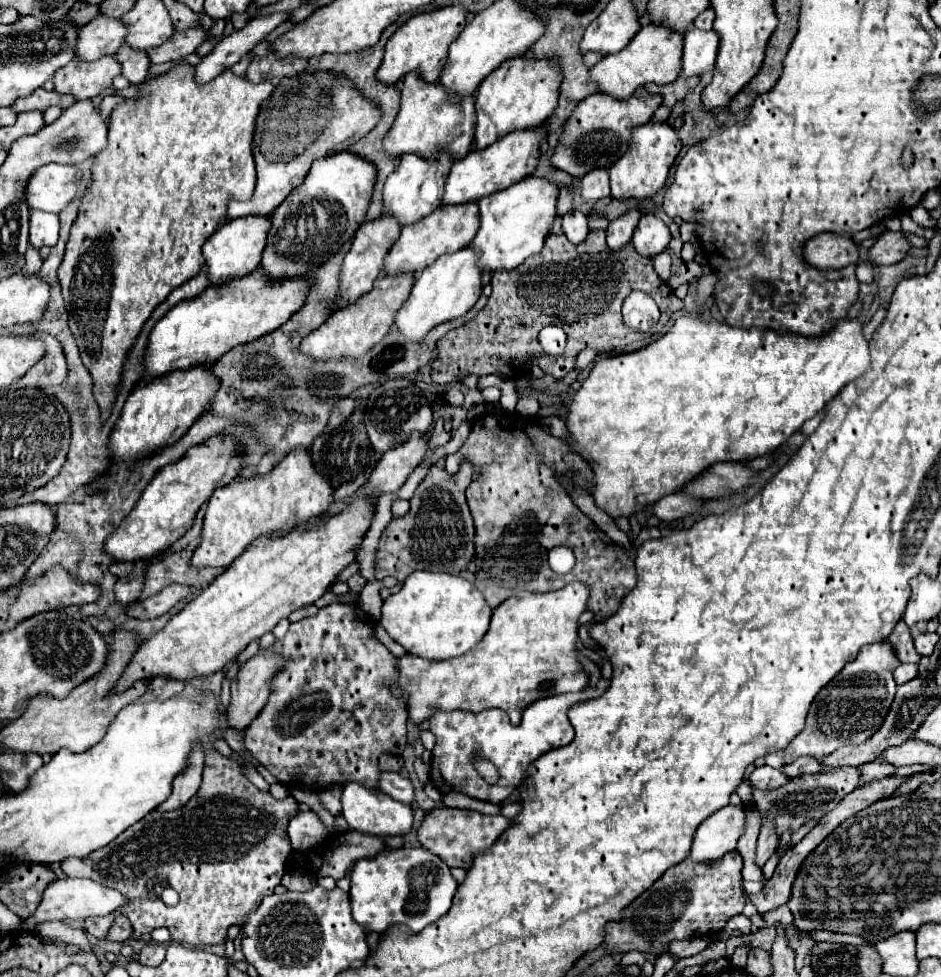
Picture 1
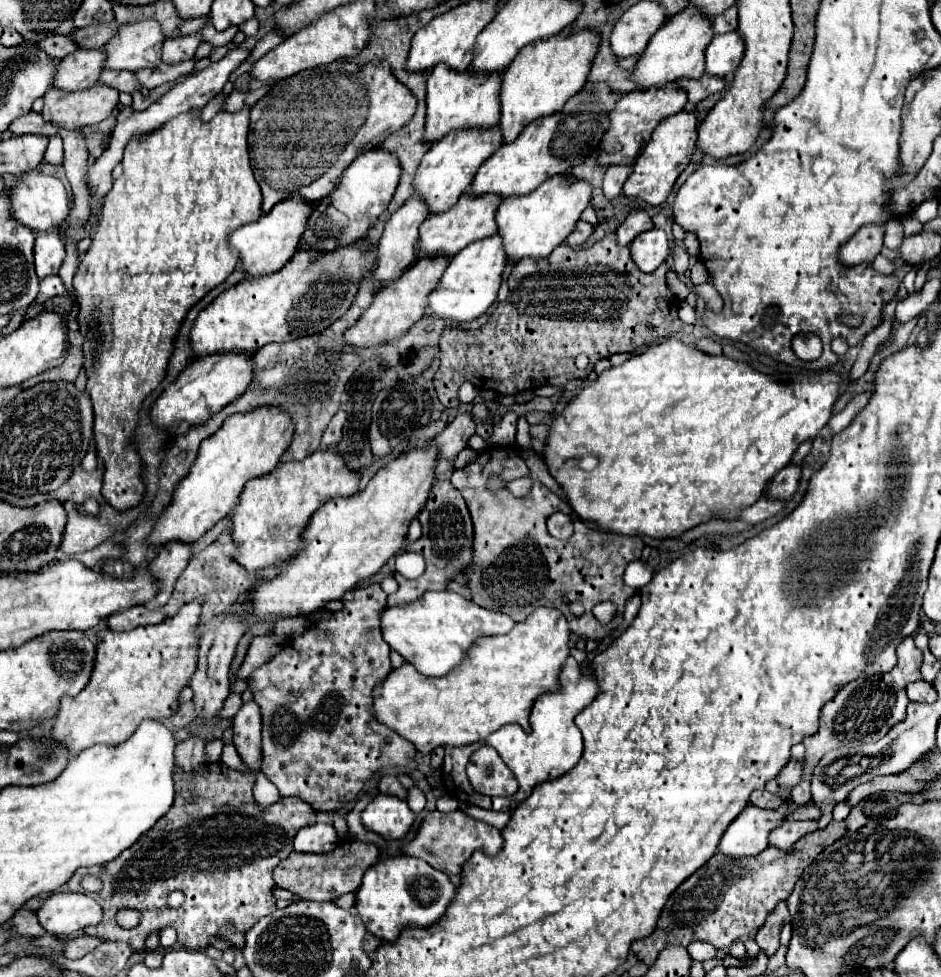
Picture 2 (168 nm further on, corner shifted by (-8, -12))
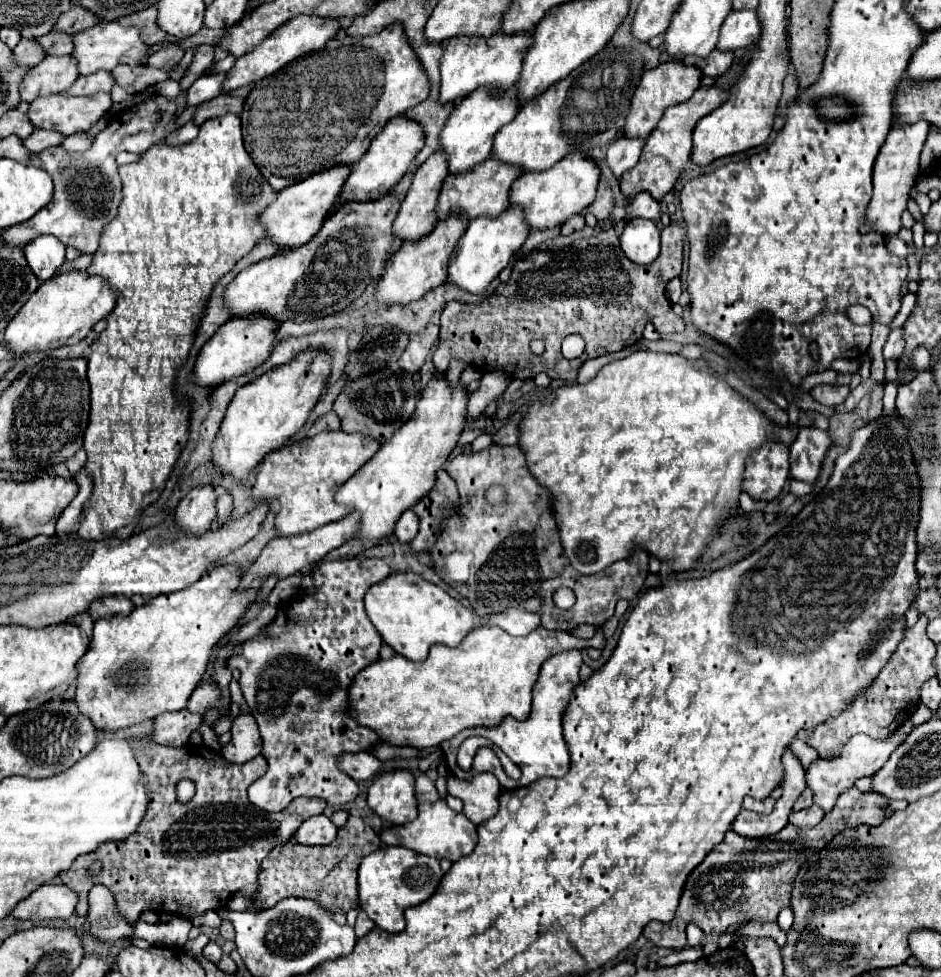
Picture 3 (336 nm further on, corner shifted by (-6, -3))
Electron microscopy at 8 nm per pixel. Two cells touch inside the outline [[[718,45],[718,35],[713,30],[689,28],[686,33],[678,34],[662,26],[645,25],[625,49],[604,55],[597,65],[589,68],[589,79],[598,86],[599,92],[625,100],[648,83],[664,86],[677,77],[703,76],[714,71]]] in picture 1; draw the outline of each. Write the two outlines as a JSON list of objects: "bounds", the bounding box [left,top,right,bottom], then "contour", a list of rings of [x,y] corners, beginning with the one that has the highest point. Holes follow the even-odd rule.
[{"bounds":[589,26,684,100],"contour":[[[662,26],[640,27],[625,49],[604,55],[597,65],[589,68],[589,79],[598,86],[599,92],[618,100],[631,97],[633,92],[648,83],[662,86],[673,83],[680,77],[683,38],[684,34],[678,34]]]},{"bounds":[680,28,718,77],"contour":[[[689,28],[683,38],[680,77],[703,76],[714,71],[718,45],[715,31]]]}]

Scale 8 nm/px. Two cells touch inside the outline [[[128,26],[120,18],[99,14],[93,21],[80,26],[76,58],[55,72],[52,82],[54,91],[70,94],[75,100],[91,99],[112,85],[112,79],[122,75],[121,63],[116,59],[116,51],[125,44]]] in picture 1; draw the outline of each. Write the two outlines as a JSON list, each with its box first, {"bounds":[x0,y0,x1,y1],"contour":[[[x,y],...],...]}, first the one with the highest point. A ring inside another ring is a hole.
[{"bounds":[76,14,128,61],"contour":[[[99,14],[93,21],[80,26],[76,58],[96,61],[103,55],[113,55],[125,44],[128,26],[120,18]]]},{"bounds":[52,54,122,100],"contour":[[[116,54],[103,55],[96,61],[74,58],[55,72],[52,82],[57,93],[70,94],[75,100],[82,100],[97,97],[119,75],[122,75],[122,68]]]}]

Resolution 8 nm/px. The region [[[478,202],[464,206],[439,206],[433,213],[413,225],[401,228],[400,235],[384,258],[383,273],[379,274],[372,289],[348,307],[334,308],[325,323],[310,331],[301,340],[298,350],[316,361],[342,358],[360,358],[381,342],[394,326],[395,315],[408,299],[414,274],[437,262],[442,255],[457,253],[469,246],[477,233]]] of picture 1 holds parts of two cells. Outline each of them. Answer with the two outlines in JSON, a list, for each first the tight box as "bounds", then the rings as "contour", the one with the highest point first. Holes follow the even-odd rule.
[{"bounds":[383,202,479,276],"contour":[[[478,202],[464,206],[439,206],[433,213],[413,225],[401,228],[400,235],[384,258],[383,273],[391,276],[418,274],[442,255],[457,253],[469,246],[477,233],[479,222]]]},{"bounds":[298,274,414,361],"contour":[[[379,274],[372,289],[348,307],[334,308],[325,323],[310,331],[301,340],[298,350],[316,361],[342,358],[360,358],[374,345],[381,342],[394,326],[395,315],[408,299],[414,282],[414,274],[391,276]]]}]

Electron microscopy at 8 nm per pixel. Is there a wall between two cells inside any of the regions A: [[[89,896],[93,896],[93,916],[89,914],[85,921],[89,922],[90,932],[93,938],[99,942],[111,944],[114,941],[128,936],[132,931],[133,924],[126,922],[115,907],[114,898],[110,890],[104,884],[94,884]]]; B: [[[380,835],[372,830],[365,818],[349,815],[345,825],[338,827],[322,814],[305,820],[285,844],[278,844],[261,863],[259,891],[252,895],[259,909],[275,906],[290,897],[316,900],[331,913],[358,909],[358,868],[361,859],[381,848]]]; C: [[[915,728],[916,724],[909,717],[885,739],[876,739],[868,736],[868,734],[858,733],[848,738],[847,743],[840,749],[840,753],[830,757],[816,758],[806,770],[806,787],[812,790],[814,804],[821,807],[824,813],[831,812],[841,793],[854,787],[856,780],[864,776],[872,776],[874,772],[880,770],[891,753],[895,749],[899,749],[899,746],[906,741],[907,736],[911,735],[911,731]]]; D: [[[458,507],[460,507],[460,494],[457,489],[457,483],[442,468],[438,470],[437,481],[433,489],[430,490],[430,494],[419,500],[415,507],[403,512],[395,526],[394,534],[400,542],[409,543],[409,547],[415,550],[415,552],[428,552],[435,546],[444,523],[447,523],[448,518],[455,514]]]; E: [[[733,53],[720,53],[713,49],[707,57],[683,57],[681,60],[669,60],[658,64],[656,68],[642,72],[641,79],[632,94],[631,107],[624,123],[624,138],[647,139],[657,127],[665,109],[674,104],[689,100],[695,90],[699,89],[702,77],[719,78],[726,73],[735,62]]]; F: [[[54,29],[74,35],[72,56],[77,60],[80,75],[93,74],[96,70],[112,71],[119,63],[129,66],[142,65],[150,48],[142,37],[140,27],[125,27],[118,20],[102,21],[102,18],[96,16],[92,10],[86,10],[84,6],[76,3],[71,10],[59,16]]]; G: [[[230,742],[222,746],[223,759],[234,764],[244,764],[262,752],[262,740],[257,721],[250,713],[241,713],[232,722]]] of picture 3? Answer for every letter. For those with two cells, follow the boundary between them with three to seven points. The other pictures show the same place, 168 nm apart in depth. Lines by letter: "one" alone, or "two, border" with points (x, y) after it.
A: one
B: two, border (338, 829), (334, 838), (325, 844), (304, 844), (292, 839)
C: one
D: two, border (412, 508), (412, 511), (418, 518), (418, 528), (416, 534), (407, 542)
E: two, border (681, 60), (685, 65), (693, 65), (702, 76)
F: two, border (101, 21), (82, 29), (74, 35)
G: one

